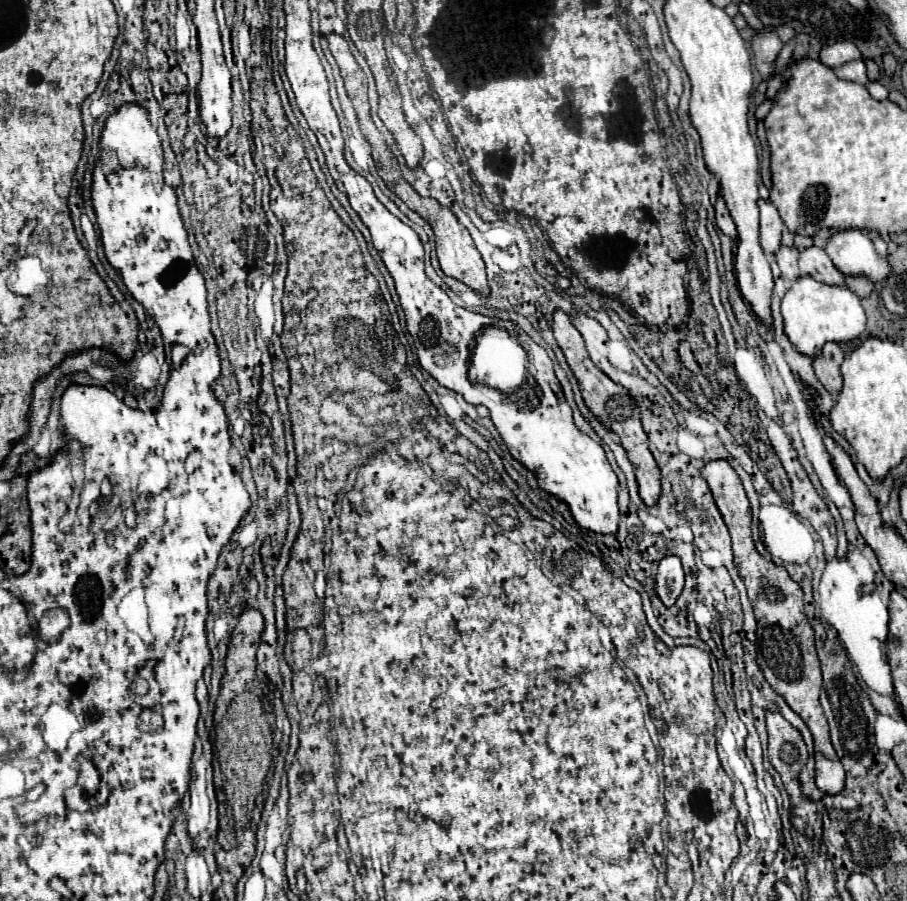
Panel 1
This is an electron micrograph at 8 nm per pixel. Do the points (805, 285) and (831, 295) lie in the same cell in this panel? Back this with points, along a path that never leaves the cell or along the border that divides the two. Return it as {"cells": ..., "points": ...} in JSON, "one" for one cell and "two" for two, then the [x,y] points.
{"cells":"one","points":[[817,295]]}

